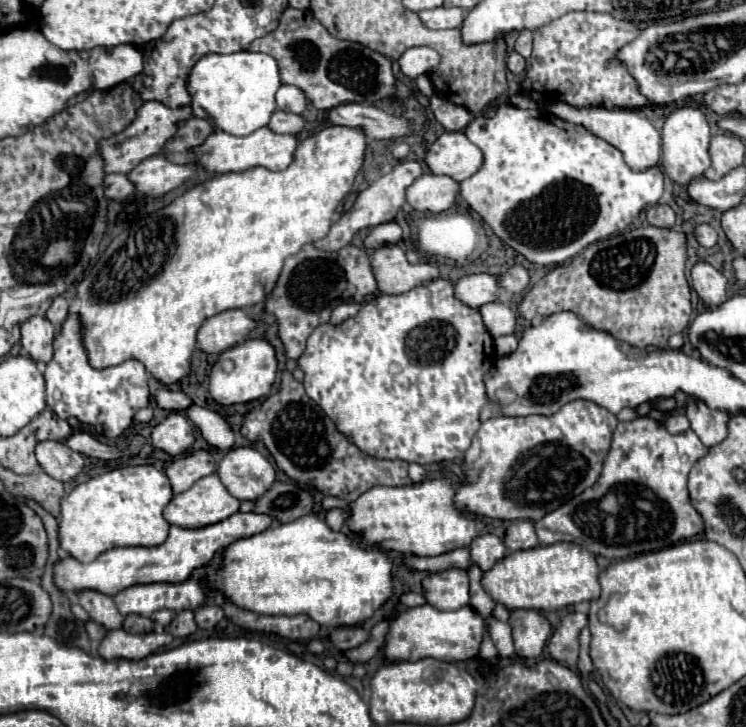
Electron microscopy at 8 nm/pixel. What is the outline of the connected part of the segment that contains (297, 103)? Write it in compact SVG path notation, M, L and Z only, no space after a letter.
M282 85L282 89L278 89L278 93L276 93L276 105L282 111L298 115L298 113L302 113L306 109L308 99L306 99L306 95L298 87Z

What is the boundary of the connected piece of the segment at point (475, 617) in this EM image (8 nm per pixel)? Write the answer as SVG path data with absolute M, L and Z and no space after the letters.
M432 605L410 607L396 611L394 625L390 625L390 637L386 637L384 655L390 663L394 661L418 661L424 657L440 661L466 661L478 657L484 619L472 607L460 607L456 611L438 611Z

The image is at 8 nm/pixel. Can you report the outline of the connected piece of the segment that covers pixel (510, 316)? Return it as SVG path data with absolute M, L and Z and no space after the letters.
M488 303L480 307L480 315L484 319L484 325L492 337L510 335L516 329L516 313L502 303Z

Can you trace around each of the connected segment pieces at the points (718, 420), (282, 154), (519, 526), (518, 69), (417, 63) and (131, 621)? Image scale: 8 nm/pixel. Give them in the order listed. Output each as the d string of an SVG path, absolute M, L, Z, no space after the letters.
M690 401L686 405L686 417L692 431L700 437L706 447L714 447L728 435L728 413L710 409L704 401Z
M260 127L246 137L228 135L224 131L214 133L206 145L202 145L202 169L208 173L230 173L230 171L246 171L250 167L266 167L272 171L286 169L296 151L298 139L294 135L278 135L272 133L268 127Z
M512 521L506 527L504 535L504 545L508 551L518 551L518 549L532 549L538 545L538 537L534 533L532 521Z
M510 53L510 57L508 57L508 69L514 73L514 75L520 75L520 73L524 73L524 69L526 69L526 59L520 55L520 53Z
M412 47L408 51L404 51L404 55L400 57L400 69L404 75L408 75L410 79L416 79L422 73L428 73L434 65L440 63L440 55L430 49L430 47Z
M128 615L124 619L124 629L128 633L150 633L154 629L154 621L142 615Z

